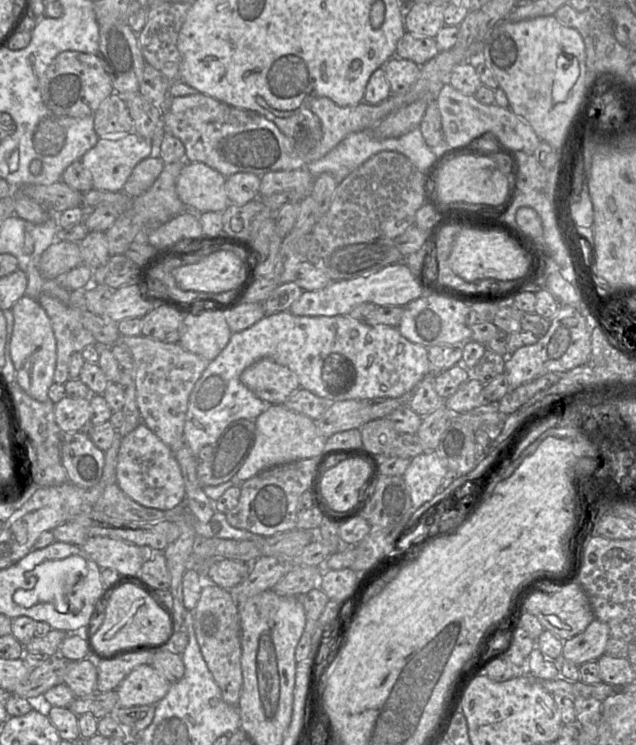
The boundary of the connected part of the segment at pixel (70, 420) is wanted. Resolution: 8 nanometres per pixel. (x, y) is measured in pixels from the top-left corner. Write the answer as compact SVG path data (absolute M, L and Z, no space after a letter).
M64 397L55 404L54 417L63 433L78 432L91 420L90 398Z

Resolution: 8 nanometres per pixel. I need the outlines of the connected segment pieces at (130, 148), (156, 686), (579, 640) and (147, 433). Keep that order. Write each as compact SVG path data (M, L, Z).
M135 131L120 139L101 137L96 145L88 150L80 159L82 165L89 171L93 181L93 189L110 192L123 191L124 184L134 167L143 159L153 154L151 142Z
M149 664L132 670L117 686L118 706L129 708L156 705L168 692L171 683Z
M595 618L582 633L562 640L562 657L578 666L598 660L606 654L606 644L610 637L607 623Z
M144 423L121 442L116 466L116 483L135 502L148 508L171 511L185 501L185 483L173 451Z

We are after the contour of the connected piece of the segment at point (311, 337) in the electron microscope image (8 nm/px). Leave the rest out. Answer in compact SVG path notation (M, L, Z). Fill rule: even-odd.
M288 310L265 315L249 328L232 333L226 347L215 359L208 362L189 397L184 424L184 441L198 458L200 449L207 444L215 443L230 423L242 418L255 420L271 405L258 398L240 380L240 375L247 367L263 358L269 358L288 367L297 375L301 388L336 402L398 398L412 391L424 376L433 373L427 351L427 347L406 339L397 326L368 325L364 321L349 317L349 315L295 316Z

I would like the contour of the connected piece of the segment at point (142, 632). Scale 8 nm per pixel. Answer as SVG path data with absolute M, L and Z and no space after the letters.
M125 584L112 592L107 599L103 621L92 636L91 643L96 653L105 656L122 649L161 642L168 633L167 615L142 589Z

